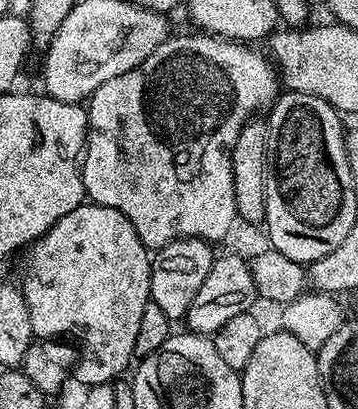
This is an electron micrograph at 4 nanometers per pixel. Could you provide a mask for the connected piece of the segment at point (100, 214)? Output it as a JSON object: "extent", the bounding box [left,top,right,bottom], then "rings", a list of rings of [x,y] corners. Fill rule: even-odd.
{"extent":[20,201,152,388],"rings":[[[87,201],[72,208],[68,216],[60,216],[60,220],[56,220],[25,254],[26,267],[22,270],[20,285],[28,304],[34,335],[41,339],[71,334],[82,341],[82,359],[75,364],[74,374],[72,370],[73,381],[75,378],[82,388],[104,386],[121,379],[125,375],[122,373],[126,369],[129,371],[135,361],[134,349],[140,316],[151,302],[149,282],[152,258],[136,228],[132,228],[128,216],[124,216],[124,212],[116,212],[116,208],[97,206]]]}

